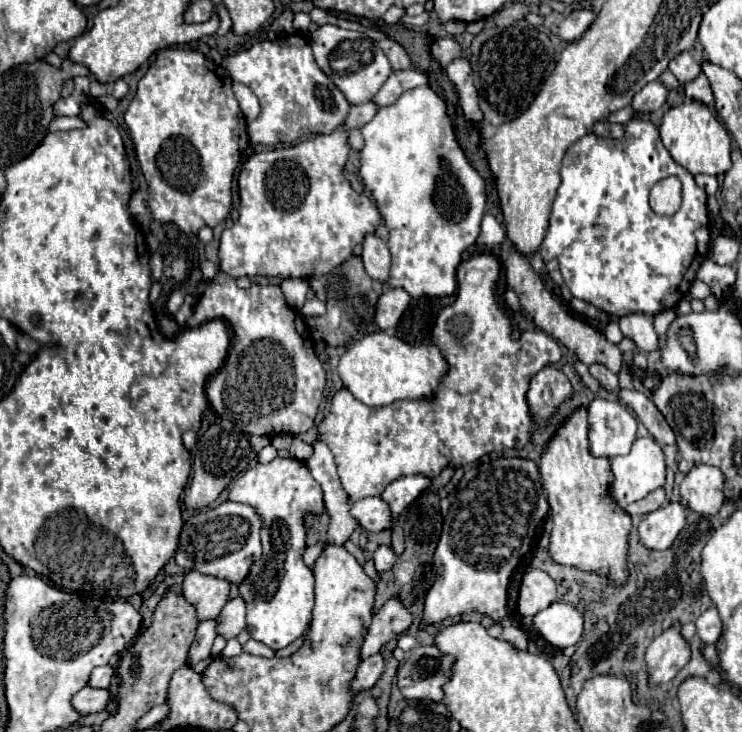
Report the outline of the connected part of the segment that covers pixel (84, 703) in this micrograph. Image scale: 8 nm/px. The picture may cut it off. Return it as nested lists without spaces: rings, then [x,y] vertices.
[[[81,688],[73,698],[71,698],[71,706],[79,712],[79,714],[91,714],[91,712],[103,712],[109,700],[109,692],[107,690],[97,690],[97,688]]]

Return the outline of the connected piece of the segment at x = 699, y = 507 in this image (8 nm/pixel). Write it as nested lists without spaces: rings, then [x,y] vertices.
[[[697,464],[691,472],[683,478],[681,486],[681,502],[703,516],[717,514],[721,504],[725,502],[723,496],[723,474],[719,468],[709,464]]]

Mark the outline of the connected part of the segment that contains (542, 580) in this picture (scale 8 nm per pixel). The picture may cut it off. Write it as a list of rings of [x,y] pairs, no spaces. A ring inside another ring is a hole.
[[[527,570],[519,590],[519,614],[521,616],[535,616],[543,608],[547,608],[555,600],[555,582],[543,570]]]

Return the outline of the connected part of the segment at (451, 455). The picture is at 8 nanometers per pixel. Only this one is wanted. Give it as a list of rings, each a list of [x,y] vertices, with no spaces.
[[[493,254],[471,256],[459,266],[457,300],[441,310],[431,332],[431,344],[441,350],[441,356],[449,366],[433,396],[419,400],[399,400],[383,408],[371,408],[355,400],[345,388],[333,396],[331,414],[319,424],[317,436],[333,452],[341,486],[351,504],[367,496],[379,496],[393,480],[415,474],[435,478],[451,462],[453,466],[471,464],[493,450],[523,448],[529,442],[533,434],[533,418],[527,402],[529,382],[547,364],[559,362],[561,348],[559,342],[549,334],[527,334],[525,342],[521,338],[513,338],[511,318],[505,314],[499,298],[501,280],[501,262]]]

